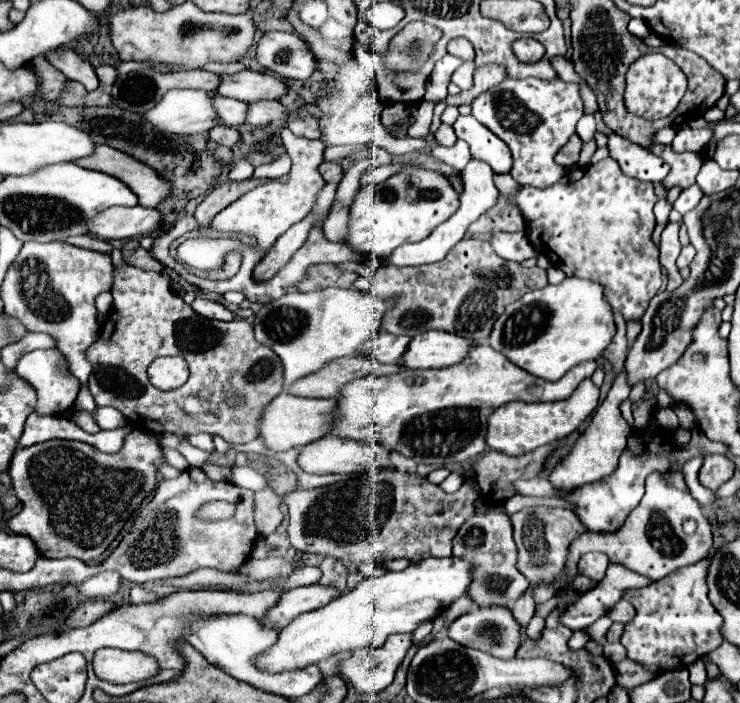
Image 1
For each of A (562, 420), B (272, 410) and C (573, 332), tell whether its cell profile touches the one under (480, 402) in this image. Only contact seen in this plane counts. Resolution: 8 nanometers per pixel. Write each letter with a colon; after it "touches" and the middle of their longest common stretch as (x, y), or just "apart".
A: touches (527, 402)
B: touches (335, 416)
C: touches (530, 372)

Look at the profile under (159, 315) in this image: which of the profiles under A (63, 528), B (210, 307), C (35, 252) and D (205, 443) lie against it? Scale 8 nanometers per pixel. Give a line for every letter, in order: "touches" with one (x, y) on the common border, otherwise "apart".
A: touches (146, 430)
B: touches (211, 318)
C: touches (91, 367)
D: touches (201, 432)

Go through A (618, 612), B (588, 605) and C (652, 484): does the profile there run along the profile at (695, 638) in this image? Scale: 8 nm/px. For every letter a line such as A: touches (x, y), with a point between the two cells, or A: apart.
A: touches (632, 606)
B: touches (635, 588)
C: touches (680, 567)

